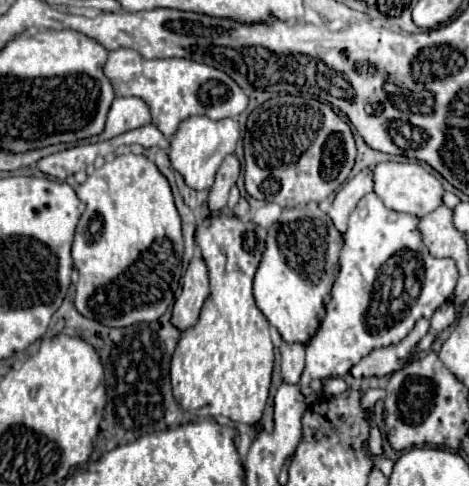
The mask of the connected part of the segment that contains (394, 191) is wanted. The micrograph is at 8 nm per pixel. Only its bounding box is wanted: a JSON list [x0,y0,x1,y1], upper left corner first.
[374,163,444,217]

